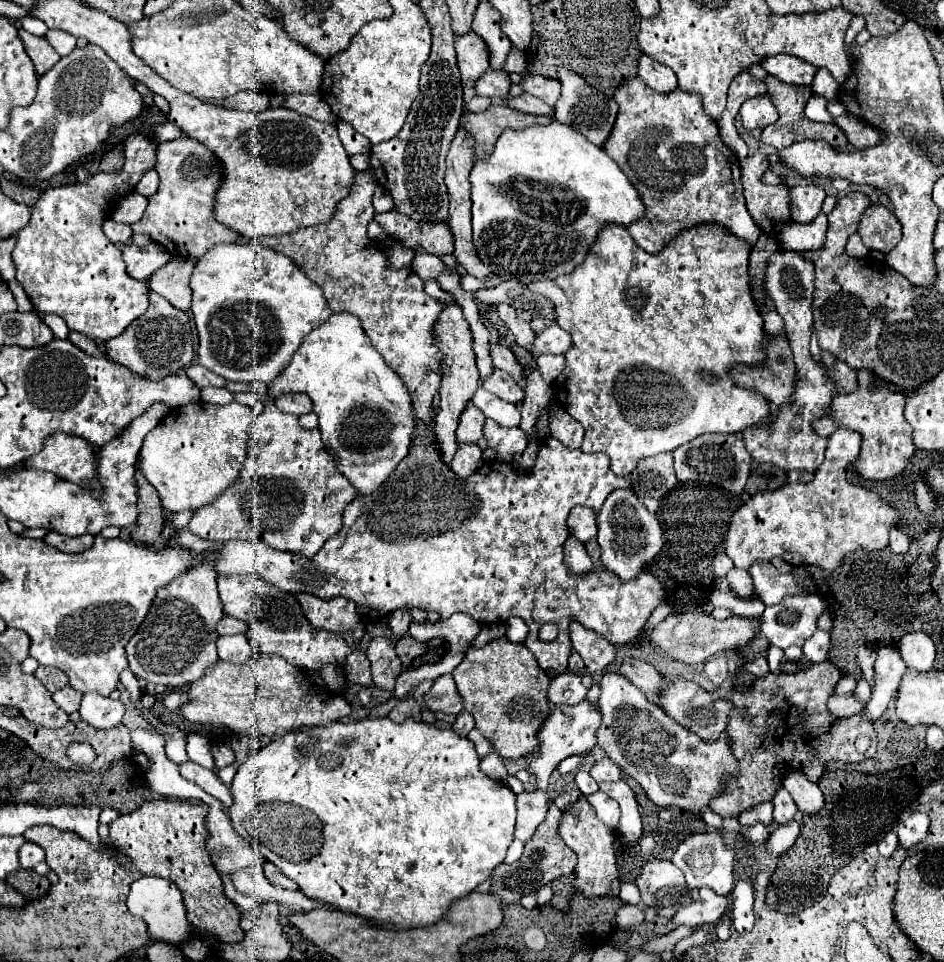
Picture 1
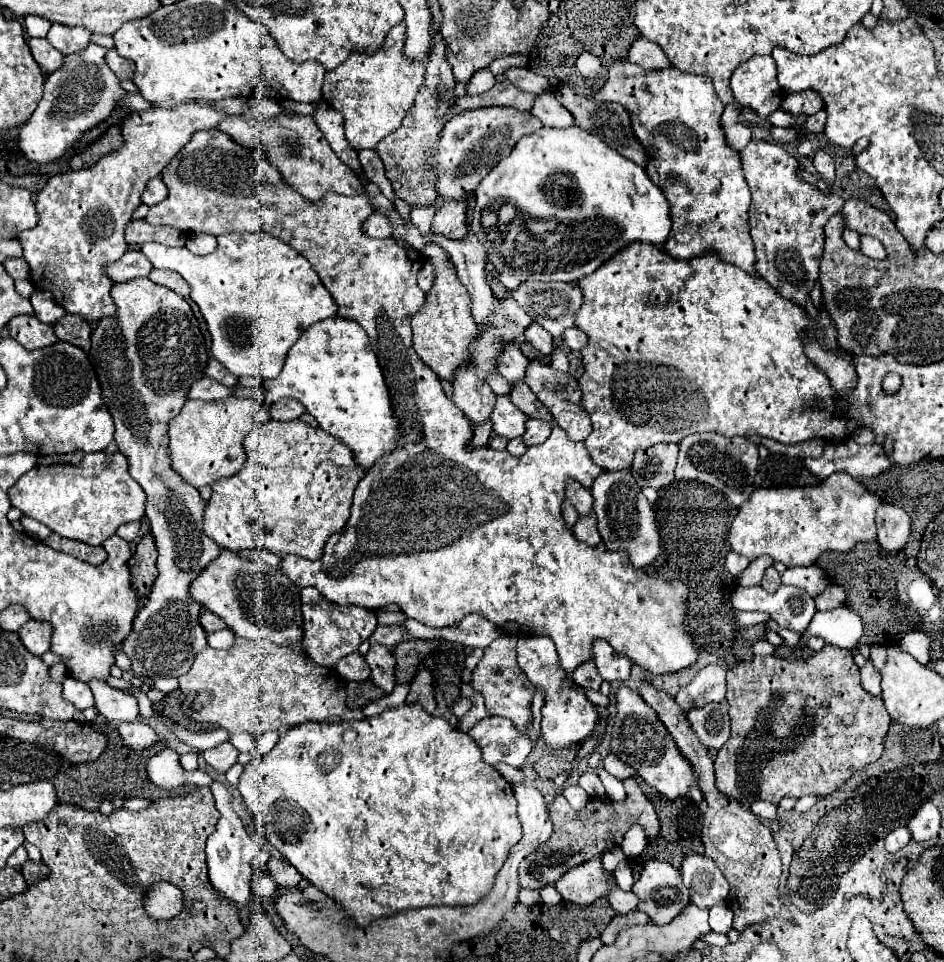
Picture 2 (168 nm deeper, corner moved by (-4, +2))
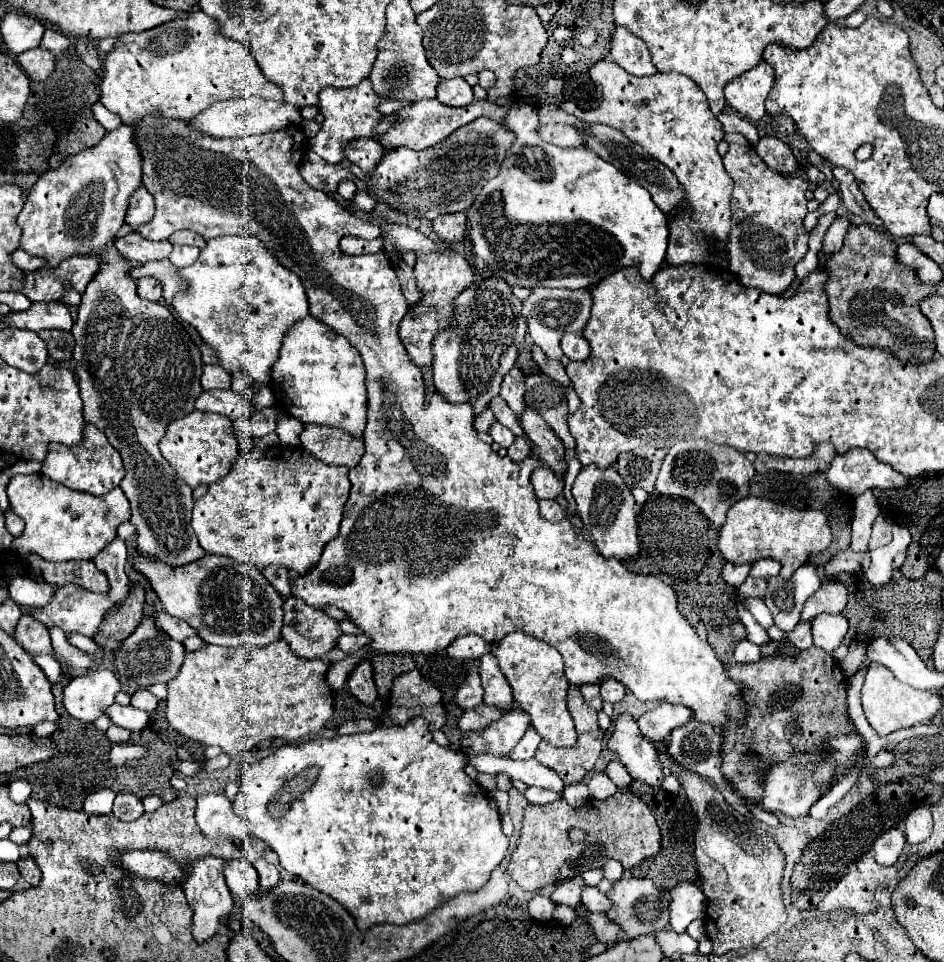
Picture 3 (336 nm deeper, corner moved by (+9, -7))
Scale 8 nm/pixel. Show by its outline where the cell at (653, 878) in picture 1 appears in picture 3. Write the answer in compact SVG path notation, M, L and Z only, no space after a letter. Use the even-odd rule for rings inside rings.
M621 878L613 884L613 888L607 892L607 898L613 902L613 906L607 910L607 918L621 926L621 930L627 934L627 938L637 938L643 934L655 934L663 930L669 924L669 916L665 910L665 902L657 886L647 878Z

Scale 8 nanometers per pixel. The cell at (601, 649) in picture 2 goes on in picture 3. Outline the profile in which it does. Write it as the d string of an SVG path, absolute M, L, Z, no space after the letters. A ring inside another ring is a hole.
M611 678L603 680L599 686L601 686L601 696L603 696L603 700L607 700L607 702L611 702L611 704L621 702L623 696L627 694L627 690L623 688L623 684L619 684L617 680L611 680Z

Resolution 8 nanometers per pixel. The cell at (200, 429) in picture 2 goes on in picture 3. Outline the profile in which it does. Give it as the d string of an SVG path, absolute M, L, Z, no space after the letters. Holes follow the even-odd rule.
M191 412L169 424L167 434L159 442L163 458L179 472L179 476L191 486L197 488L199 484L213 484L223 478L237 456L237 438L233 434L233 420L221 414L211 412Z

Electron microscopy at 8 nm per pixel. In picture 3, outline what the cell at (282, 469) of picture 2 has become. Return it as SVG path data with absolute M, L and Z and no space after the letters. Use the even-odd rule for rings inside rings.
M253 448L247 454L239 454L229 474L213 482L207 494L195 502L191 526L199 538L201 548L207 554L219 554L229 556L237 562L249 562L259 570L269 564L279 564L291 572L305 574L317 564L325 544L339 534L343 508L351 488L351 482L347 478L349 468L323 464L321 460L311 458L311 454L303 448L295 448L293 456L283 456L281 452L281 448Z

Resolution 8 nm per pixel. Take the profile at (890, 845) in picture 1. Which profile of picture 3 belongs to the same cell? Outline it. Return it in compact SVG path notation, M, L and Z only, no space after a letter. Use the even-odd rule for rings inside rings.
M891 828L887 830L883 836L879 836L879 840L875 842L873 850L875 850L875 860L881 866L891 866L897 862L897 858L901 856L901 850L905 846L905 832L899 828Z

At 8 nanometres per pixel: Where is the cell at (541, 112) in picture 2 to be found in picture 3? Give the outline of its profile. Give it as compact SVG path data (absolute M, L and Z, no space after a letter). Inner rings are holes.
M565 124L539 126L539 134L545 142L561 146L561 148L577 148L577 146L585 144L579 130L573 128L573 126L565 126Z

